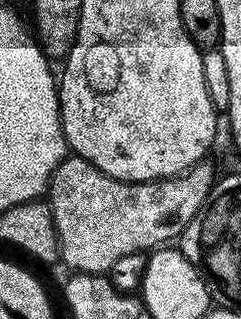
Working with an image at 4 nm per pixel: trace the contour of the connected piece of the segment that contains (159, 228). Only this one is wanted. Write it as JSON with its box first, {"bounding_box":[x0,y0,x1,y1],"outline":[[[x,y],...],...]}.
{"bounding_box":[48,156,216,275],"outline":[[[67,156],[54,169],[48,187],[48,205],[54,217],[54,227],[58,233],[58,253],[61,265],[71,266],[71,271],[79,274],[105,275],[120,260],[129,254],[140,254],[165,247],[173,240],[181,239],[188,224],[200,212],[208,200],[216,181],[214,166],[210,160],[203,160],[191,170],[171,178],[157,178],[151,182],[125,182],[116,180],[88,160],[77,156]]]}

